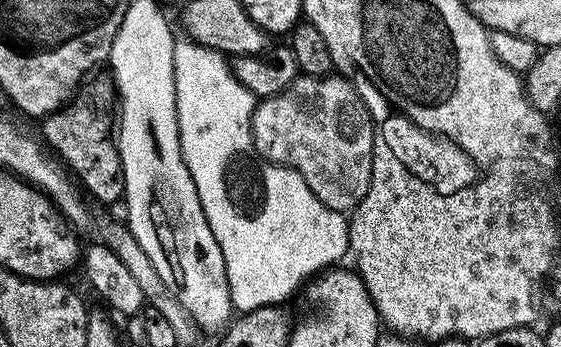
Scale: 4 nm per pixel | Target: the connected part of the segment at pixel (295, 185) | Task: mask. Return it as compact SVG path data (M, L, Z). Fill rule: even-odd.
M187 38L176 41L174 48L174 78L175 78L175 104L179 114L179 140L182 146L183 160L186 162L190 176L194 178L195 189L198 190L199 202L202 204L203 213L206 214L207 224L210 230L214 230L214 238L222 250L222 258L226 266L226 278L228 289L232 295L232 307L237 313L254 311L255 308L283 305L284 299L292 291L299 289L309 278L341 263L345 255L349 255L348 247L348 220L345 213L330 210L316 195L306 186L306 182L292 168L284 168L280 164L269 162L253 144L252 116L256 105L256 97L248 88L242 86L231 72L231 65L224 54L216 52L212 48L202 47Z

